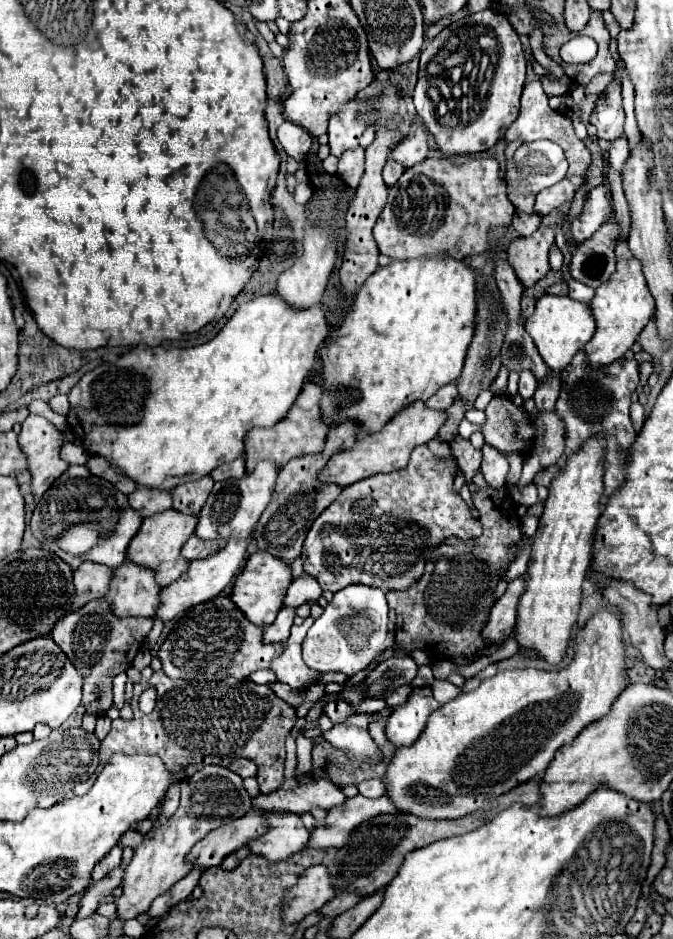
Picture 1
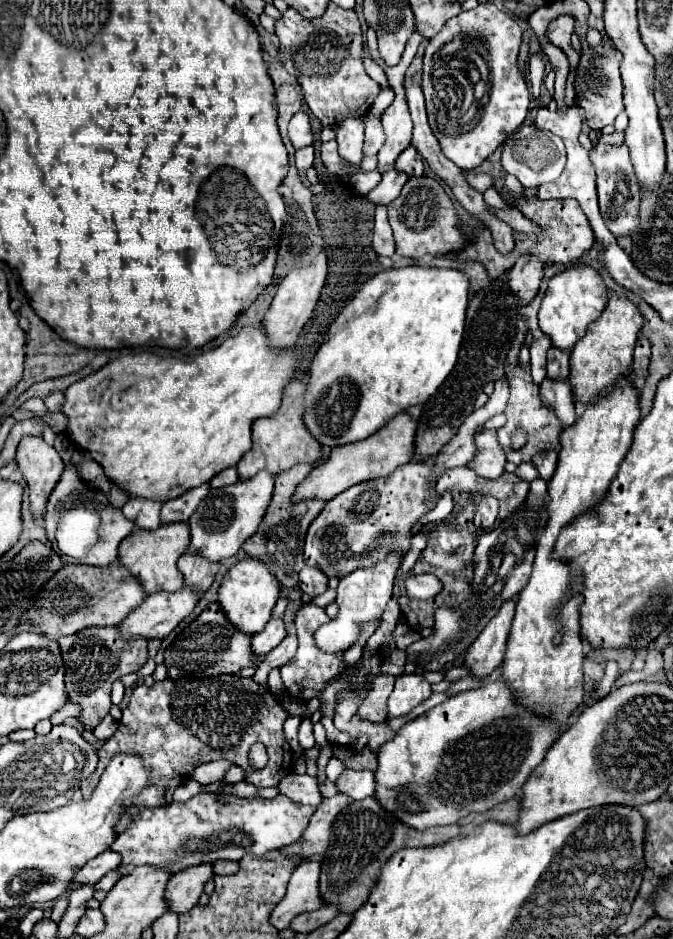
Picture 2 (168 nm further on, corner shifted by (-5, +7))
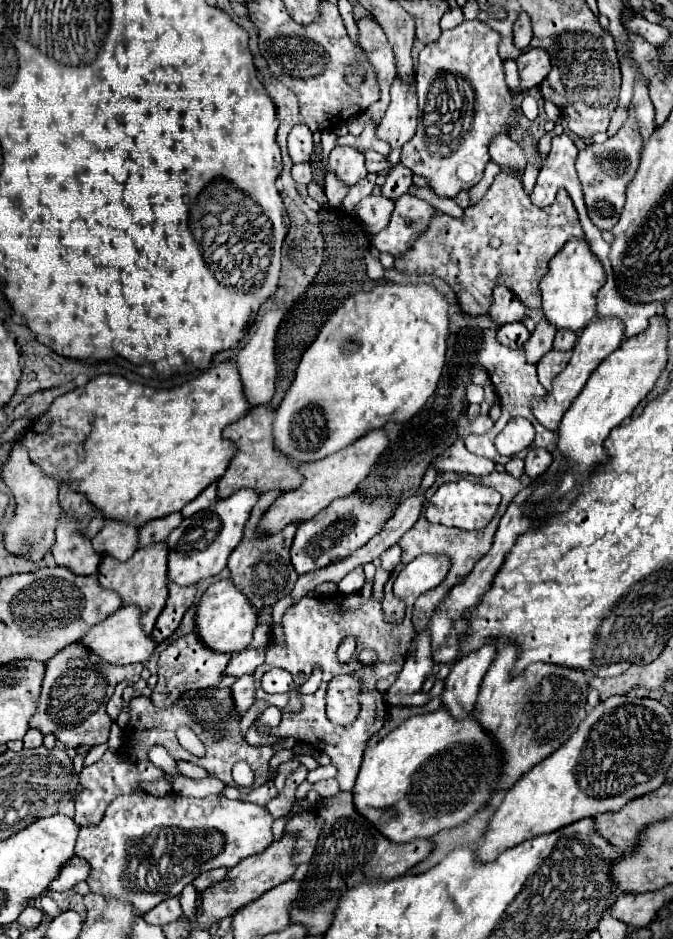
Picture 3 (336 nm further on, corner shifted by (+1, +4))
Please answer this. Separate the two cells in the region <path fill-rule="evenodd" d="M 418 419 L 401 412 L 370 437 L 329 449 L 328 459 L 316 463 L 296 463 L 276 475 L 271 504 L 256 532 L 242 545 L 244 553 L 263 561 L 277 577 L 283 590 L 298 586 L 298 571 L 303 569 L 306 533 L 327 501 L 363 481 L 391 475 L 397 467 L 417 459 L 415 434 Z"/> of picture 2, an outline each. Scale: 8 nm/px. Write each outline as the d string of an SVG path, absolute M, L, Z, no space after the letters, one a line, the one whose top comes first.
M404 411L395 415L382 429L370 437L329 449L328 459L321 461L320 465L315 467L315 470L312 470L303 482L299 483L298 490L294 493L294 500L318 498L330 501L357 483L391 475L397 467L417 459L415 453L417 429L418 419L413 419Z
M320 462L296 463L291 469L280 471L276 475L271 504L259 527L256 528L256 532L242 545L247 556L255 557L267 565L281 583L283 590L294 589L298 586L298 571L306 565L304 562L306 533L312 521L319 516L327 503L324 499L318 498L294 500L294 493L298 490L299 483L303 482L318 465Z

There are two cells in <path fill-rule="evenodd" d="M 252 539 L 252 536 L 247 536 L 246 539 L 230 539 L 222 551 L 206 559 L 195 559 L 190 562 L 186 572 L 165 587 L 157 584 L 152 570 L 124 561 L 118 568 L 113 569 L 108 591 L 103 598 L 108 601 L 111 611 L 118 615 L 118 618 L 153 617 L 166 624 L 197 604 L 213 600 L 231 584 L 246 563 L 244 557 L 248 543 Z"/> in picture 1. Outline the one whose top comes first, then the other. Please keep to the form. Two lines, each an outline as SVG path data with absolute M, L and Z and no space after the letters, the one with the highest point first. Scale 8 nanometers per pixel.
M247 536L246 539L230 539L222 551L206 557L206 559L195 559L190 562L188 569L178 580L172 582L169 586L161 587L159 593L159 605L157 613L154 613L154 619L162 620L163 624L179 617L184 611L202 602L209 602L218 596L226 586L233 582L233 579L241 572L246 563L245 553L248 543L253 539Z
M124 561L113 569L108 591L103 598L118 618L154 617L159 605L159 593L161 586L155 581L152 570Z

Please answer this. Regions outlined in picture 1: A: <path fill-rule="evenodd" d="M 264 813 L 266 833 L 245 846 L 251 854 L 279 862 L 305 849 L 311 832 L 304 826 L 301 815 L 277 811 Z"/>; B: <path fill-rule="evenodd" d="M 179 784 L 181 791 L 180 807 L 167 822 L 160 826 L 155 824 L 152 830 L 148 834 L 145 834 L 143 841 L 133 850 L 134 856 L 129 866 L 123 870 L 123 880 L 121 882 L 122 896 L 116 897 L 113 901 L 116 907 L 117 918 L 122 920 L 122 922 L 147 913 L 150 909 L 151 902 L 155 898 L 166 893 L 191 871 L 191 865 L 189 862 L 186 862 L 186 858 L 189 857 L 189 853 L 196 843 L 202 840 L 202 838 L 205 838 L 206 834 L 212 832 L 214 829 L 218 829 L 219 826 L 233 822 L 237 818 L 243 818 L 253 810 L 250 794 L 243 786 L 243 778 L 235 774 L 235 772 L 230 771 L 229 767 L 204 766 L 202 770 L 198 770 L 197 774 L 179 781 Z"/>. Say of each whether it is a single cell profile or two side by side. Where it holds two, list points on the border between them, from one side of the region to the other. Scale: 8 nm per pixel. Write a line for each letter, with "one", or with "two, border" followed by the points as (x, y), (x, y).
A: one
B: one

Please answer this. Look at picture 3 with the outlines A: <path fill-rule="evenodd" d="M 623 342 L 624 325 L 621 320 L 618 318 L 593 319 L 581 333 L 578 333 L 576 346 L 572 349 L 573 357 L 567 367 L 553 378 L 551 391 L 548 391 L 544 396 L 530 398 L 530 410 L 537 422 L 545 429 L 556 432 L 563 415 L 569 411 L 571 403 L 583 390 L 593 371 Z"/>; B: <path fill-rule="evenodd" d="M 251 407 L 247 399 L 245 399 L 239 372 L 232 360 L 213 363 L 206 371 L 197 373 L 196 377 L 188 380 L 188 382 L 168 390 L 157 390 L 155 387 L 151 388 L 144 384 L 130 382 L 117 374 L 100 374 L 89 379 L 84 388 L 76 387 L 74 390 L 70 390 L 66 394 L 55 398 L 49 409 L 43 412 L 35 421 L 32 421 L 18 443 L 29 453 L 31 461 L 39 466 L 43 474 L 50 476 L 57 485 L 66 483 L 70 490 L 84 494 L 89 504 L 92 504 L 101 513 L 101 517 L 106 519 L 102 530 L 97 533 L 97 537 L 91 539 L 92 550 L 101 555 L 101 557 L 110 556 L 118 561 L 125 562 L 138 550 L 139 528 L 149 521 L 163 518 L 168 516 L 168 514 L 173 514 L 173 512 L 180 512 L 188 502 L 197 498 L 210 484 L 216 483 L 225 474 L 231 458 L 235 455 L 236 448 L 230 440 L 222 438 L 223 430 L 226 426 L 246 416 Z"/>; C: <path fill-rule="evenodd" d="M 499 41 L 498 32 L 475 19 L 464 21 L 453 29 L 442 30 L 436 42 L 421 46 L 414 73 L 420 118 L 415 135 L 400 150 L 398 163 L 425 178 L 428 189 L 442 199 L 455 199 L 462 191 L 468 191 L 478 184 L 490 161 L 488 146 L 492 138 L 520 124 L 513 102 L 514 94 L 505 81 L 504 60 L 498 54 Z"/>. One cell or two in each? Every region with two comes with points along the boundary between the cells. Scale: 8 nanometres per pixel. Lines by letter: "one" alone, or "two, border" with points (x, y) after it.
A: one
B: two, border (106, 520), (123, 521), (128, 525), (138, 528)
C: one

